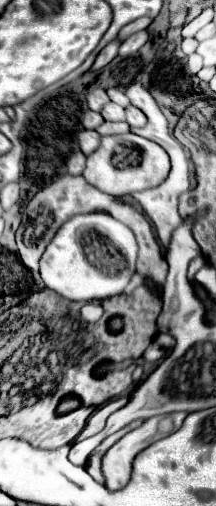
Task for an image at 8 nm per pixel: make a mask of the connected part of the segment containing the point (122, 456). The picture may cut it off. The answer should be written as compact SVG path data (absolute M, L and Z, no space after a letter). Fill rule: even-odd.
M174 412L166 416L152 416L142 422L142 426L130 430L124 434L104 456L102 456L102 474L106 478L106 488L108 490L122 490L128 480L130 480L130 470L132 470L132 460L138 452L148 448L152 442L156 442L162 436L168 436L170 430L176 432L186 418L186 412ZM168 418L170 428L166 432L160 432L160 422Z

